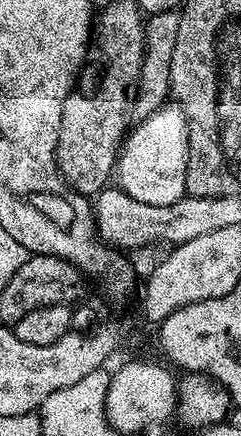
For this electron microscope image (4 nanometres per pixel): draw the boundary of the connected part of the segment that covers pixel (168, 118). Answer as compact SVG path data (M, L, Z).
M174 101L164 102L162 106L155 109L154 112L150 113L147 117L142 118L137 124L139 124L135 129L134 127L128 132L128 135L124 138L124 141L120 148L120 153L117 157L117 164L115 168L115 173L117 176L117 181L119 177L119 187L131 198L137 199L138 202L148 203L150 206L171 206L173 203L180 200L180 198L186 196L186 187L185 187L185 171L188 169L188 125L187 125L187 116L184 114L184 111L178 104Z

